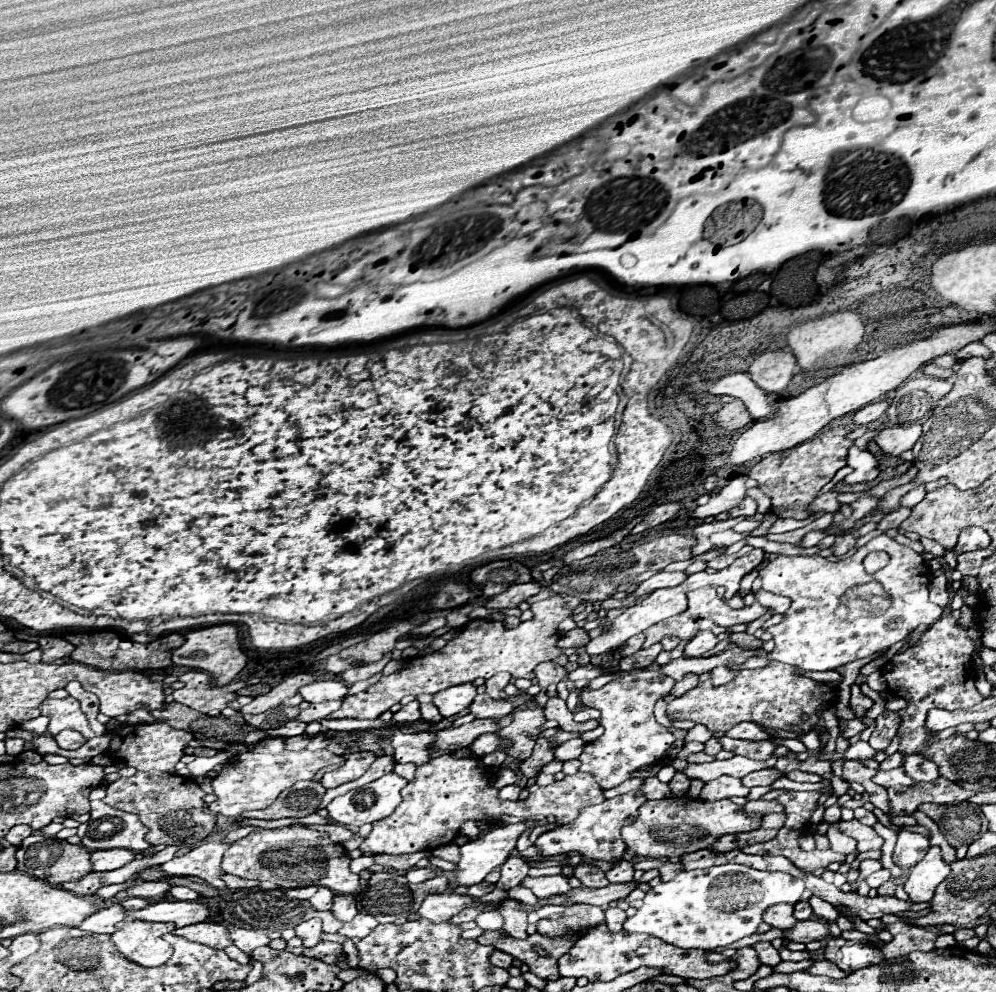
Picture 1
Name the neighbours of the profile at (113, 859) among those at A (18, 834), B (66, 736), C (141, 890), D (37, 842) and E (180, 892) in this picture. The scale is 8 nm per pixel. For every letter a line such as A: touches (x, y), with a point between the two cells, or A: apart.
A: apart
B: apart
C: apart
D: touches (91, 861)
E: apart

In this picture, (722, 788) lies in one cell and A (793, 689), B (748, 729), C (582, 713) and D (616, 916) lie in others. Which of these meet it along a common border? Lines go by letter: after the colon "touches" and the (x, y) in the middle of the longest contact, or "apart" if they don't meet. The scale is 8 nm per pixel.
A: apart
B: apart
C: apart
D: apart

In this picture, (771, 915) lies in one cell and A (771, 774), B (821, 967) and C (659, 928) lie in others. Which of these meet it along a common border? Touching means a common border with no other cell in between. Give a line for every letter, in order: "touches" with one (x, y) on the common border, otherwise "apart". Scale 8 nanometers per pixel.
A: apart
B: apart
C: touches (774, 905)

